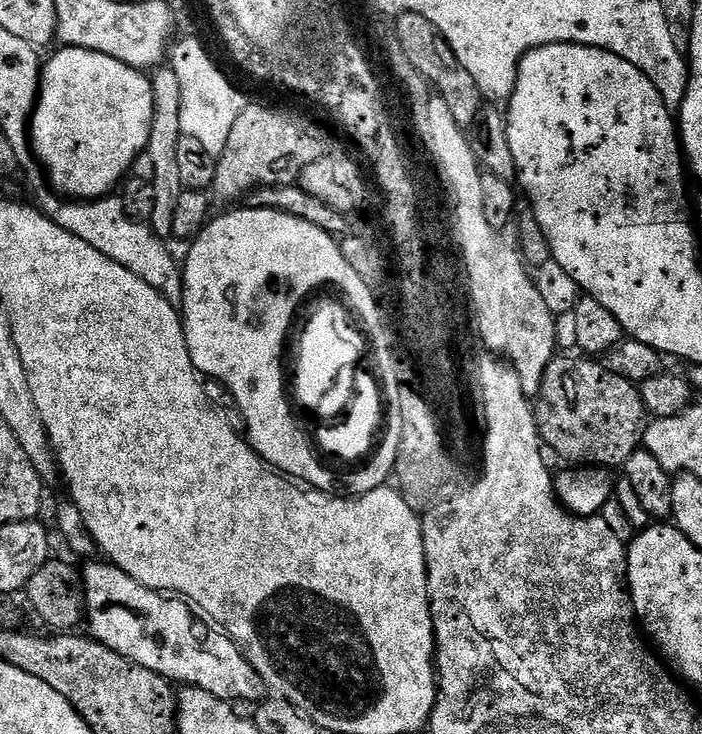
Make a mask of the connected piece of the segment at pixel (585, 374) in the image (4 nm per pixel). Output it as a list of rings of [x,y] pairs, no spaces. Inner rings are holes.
[[[560,354],[557,355],[548,364],[548,369],[544,372],[542,378],[542,386],[538,393],[538,401],[540,400],[540,408],[538,404],[538,427],[540,430],[541,441],[545,445],[548,444],[560,456],[565,456],[568,462],[575,462],[580,466],[603,466],[609,470],[619,469],[626,462],[626,458],[630,458],[630,454],[634,454],[641,447],[644,429],[646,427],[646,413],[644,410],[644,403],[640,397],[640,389],[633,384],[631,380],[622,378],[618,374],[610,374],[610,370],[606,370],[603,363],[597,362],[592,358],[579,358],[575,360],[575,355]]]

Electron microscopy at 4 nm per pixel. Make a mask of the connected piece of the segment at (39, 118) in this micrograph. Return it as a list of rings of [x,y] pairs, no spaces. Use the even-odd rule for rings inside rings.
[[[67,46],[59,50],[46,60],[40,73],[40,94],[32,114],[30,144],[55,191],[77,200],[99,200],[115,193],[116,183],[131,173],[133,162],[143,152],[149,151],[152,123],[158,115],[156,94],[151,79],[141,69],[128,68],[118,58],[110,58],[110,54]]]

